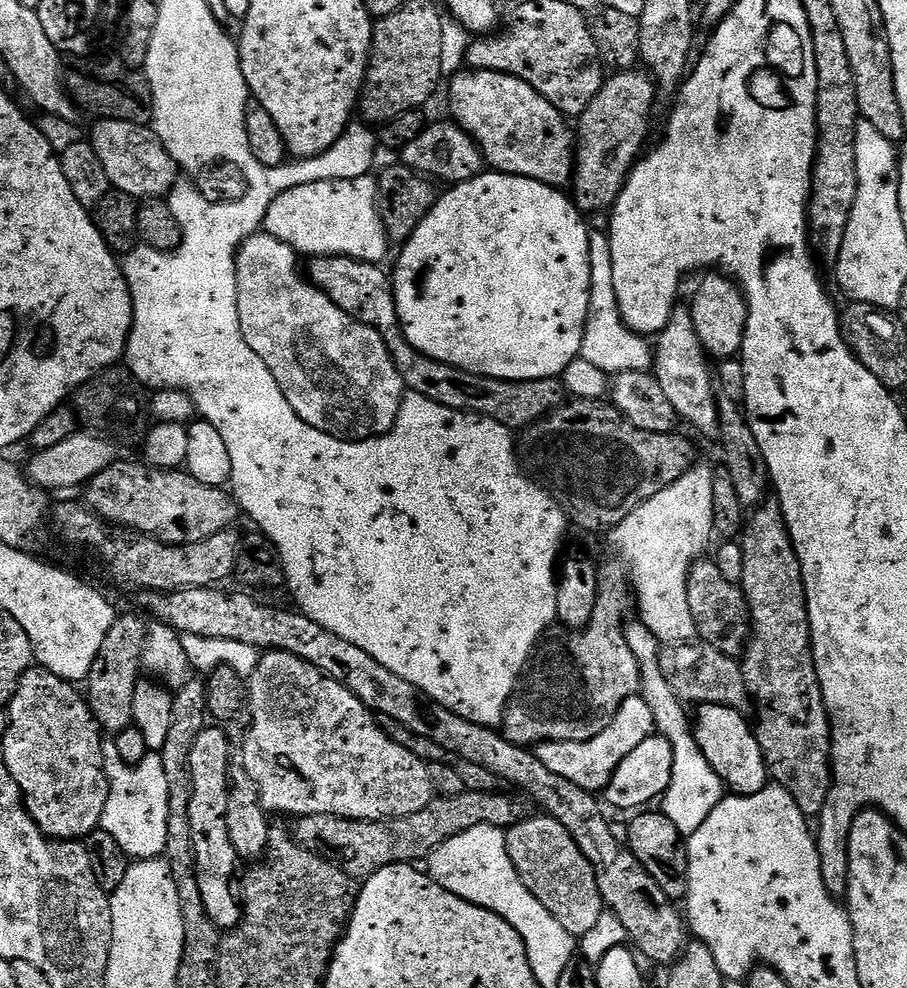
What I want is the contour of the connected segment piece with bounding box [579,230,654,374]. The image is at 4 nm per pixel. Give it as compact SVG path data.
M589 231L590 238L590 306L588 320L584 323L584 337L579 359L598 366L605 374L617 372L646 372L654 364L654 348L640 333L624 325L620 307L614 294L614 262L610 254L607 231Z

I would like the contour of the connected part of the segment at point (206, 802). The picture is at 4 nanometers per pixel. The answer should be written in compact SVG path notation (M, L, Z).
M205 726L198 738L194 738L194 746L188 759L188 777L192 780L188 817L198 890L202 890L202 906L206 906L206 914L210 914L210 918L220 930L231 930L240 922L240 912L236 907L236 900L233 900L231 887L238 879L238 857L234 842L230 842L230 830L226 830L230 783L228 755L232 750L233 745L229 743L227 734L220 727Z

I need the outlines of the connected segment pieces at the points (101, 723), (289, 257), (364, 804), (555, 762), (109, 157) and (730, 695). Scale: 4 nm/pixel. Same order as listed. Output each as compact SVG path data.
M117 615L110 630L98 646L98 654L88 671L86 699L96 727L104 734L115 734L133 727L134 690L142 672L146 624L136 616Z
M263 230L240 245L236 251L236 293L242 338L266 362L270 374L274 374L274 382L278 382L282 394L286 394L286 402L294 406L302 422L341 440L381 436L396 424L400 403L406 395L390 350L374 329L334 306L321 288L315 288L306 279L299 262L298 254L289 244Z
M265 651L261 655L254 674L247 677L246 691L248 707L252 710L252 723L249 724L248 732L242 741L242 748L244 748L242 766L246 770L246 774L250 774L250 778L254 778L254 786L258 786L258 794L265 813L285 812L286 815L292 816L291 818L310 814L326 814L327 816L341 816L347 820L393 820L406 814L418 814L418 810L422 810L422 806L426 806L433 800L434 791L427 773L427 763L419 760L410 750L406 750L406 746L402 746L388 737L384 733L384 729L380 727L379 719L360 699L354 694L350 694L350 690L346 686L342 686L322 670L310 666L310 662L289 652Z
M637 694L622 702L618 714L614 714L610 726L606 726L602 734L586 742L547 740L544 744L535 745L534 751L549 770L554 770L554 774L562 774L562 778L570 778L574 786L582 786L587 792L596 794L608 787L618 762L622 762L622 758L631 754L641 742L646 742L646 738L653 735L655 728L656 719L652 717L650 706L645 702L643 695Z
M97 119L92 128L90 143L98 162L106 170L109 185L117 192L125 192L137 198L164 198L178 182L178 165L156 137L149 125Z
M703 642L670 644L660 649L660 666L662 674L666 674L666 682L670 682L670 690L674 690L685 705L721 704L741 713L749 707L750 697L740 664L717 648Z

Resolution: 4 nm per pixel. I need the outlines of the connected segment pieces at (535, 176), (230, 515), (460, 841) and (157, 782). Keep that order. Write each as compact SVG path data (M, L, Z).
M477 68L457 72L450 82L451 119L472 135L489 169L530 178L551 188L563 189L571 181L576 162L573 125L534 86L510 74Z
M120 458L106 466L83 489L83 503L109 524L152 536L163 544L202 542L235 525L232 523L238 517L238 505L223 487L211 488L198 482L187 470L153 468L147 462L139 463Z
M485 824L474 826L435 848L427 857L426 868L432 880L438 882L438 886L450 890L450 894L458 894L458 898L474 906L482 906L494 914L507 916L508 921L516 925L532 965L563 966L573 963L577 937L572 936L542 903L525 891L518 870L506 850L505 829Z
M105 741L101 748L108 784L106 807L100 819L101 831L110 834L131 859L161 857L169 832L169 782L159 753L150 752L141 763L131 765L118 754L115 741Z

